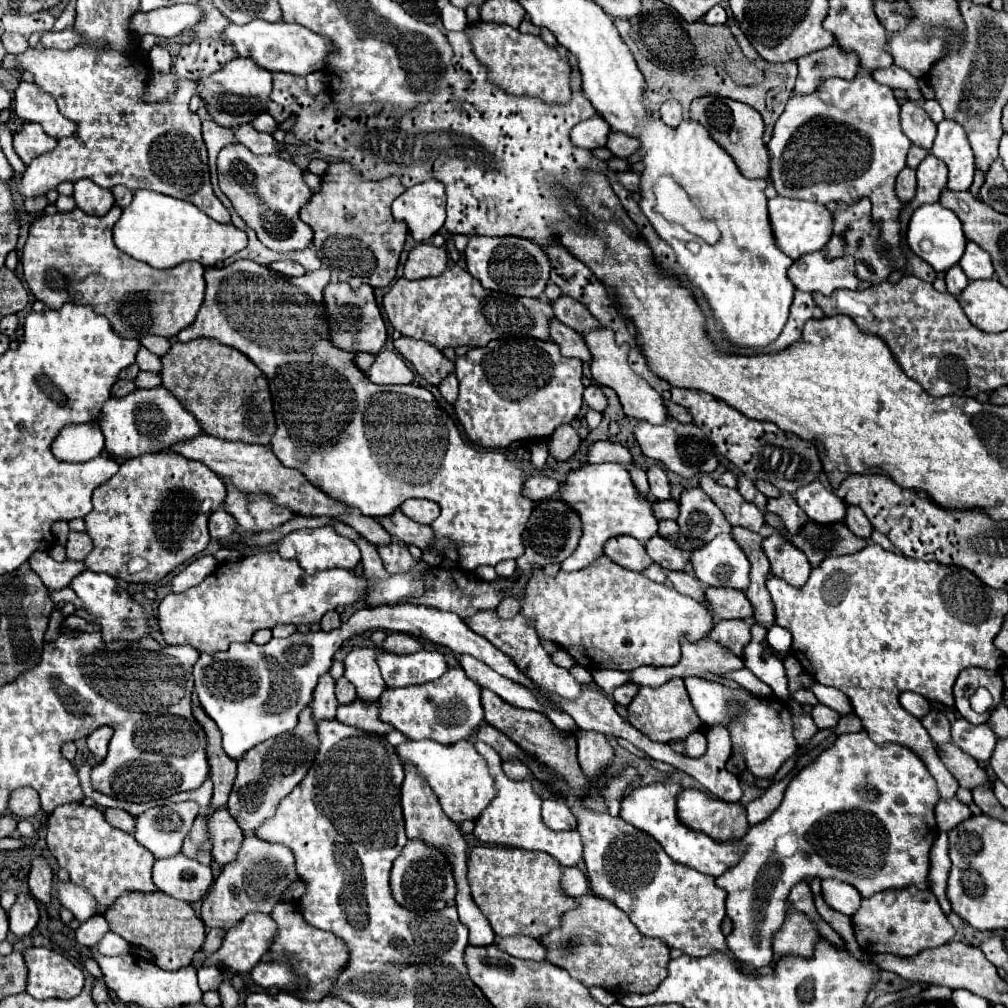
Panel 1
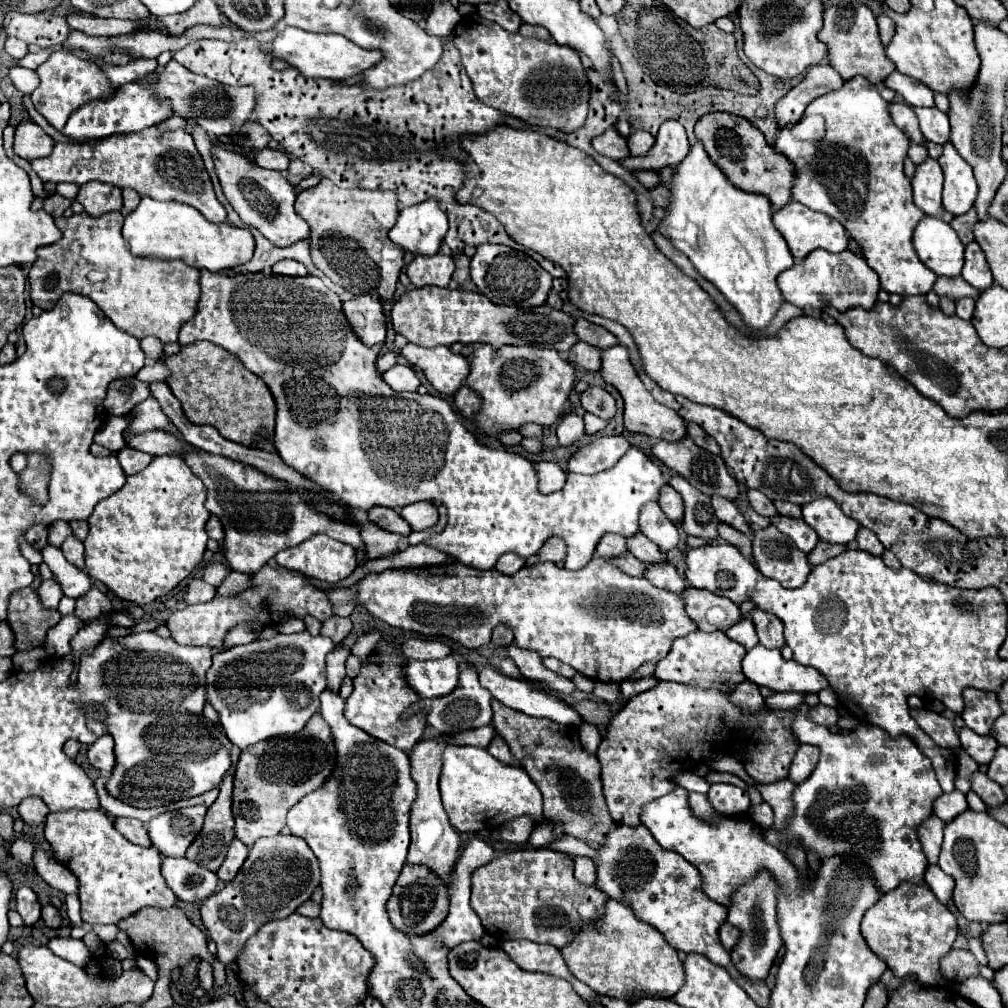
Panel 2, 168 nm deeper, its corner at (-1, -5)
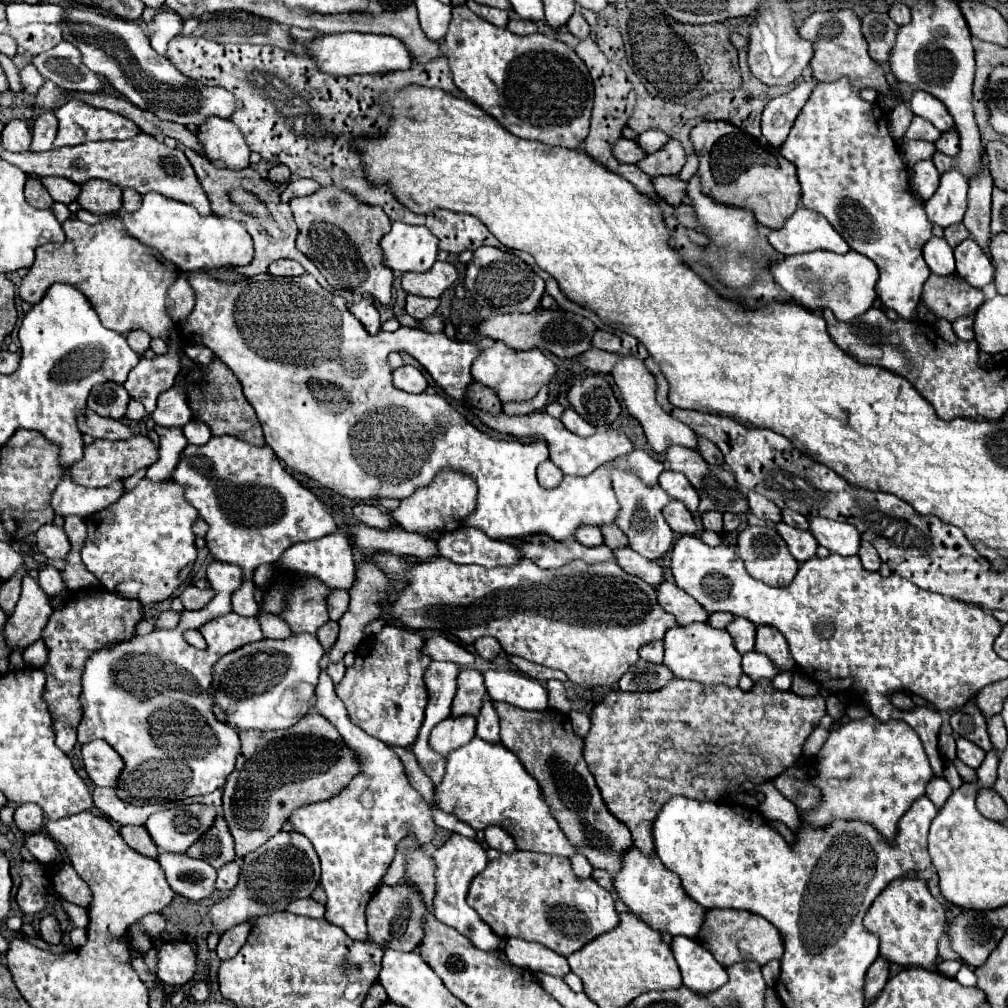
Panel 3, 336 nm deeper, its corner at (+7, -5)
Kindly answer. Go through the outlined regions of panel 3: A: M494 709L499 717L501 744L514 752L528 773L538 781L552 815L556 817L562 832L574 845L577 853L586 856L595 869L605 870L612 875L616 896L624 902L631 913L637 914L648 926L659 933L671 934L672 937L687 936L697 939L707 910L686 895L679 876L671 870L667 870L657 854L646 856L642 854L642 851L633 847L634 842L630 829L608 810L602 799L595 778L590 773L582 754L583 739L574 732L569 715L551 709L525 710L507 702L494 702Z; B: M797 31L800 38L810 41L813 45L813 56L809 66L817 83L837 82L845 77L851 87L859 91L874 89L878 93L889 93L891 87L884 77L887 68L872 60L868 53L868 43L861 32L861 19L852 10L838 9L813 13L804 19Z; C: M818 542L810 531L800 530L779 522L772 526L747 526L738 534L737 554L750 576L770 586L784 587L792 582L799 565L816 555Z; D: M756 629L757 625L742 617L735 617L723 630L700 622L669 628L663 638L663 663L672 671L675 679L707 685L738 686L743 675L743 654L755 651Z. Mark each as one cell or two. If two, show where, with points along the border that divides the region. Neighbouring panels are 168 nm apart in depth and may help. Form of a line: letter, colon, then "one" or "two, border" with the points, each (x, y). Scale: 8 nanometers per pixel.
A: two, border (632, 847), (623, 855), (621, 867), (613, 877)
B: one
C: two, border (774, 526), (785, 543), (787, 550), (799, 564)
D: two, border (726, 629), (725, 631), (733, 641), (733, 645), (742, 654)

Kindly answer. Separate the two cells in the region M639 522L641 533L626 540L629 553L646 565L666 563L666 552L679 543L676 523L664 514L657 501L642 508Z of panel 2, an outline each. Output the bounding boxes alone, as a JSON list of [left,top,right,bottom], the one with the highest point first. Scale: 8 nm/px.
[[639,501,679,553],[626,533,667,565]]

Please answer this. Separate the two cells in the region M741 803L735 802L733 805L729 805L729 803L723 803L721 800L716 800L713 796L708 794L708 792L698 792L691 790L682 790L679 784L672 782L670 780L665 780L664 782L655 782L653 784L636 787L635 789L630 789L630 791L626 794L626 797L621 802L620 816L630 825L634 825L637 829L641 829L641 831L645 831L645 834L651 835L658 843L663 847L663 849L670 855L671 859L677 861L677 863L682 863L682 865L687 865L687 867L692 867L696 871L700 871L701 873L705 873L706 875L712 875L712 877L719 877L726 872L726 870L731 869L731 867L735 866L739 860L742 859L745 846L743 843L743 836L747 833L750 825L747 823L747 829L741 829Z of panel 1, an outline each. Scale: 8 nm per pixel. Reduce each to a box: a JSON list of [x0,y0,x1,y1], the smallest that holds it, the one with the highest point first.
[[620,780,745,877],[678,790,750,842]]

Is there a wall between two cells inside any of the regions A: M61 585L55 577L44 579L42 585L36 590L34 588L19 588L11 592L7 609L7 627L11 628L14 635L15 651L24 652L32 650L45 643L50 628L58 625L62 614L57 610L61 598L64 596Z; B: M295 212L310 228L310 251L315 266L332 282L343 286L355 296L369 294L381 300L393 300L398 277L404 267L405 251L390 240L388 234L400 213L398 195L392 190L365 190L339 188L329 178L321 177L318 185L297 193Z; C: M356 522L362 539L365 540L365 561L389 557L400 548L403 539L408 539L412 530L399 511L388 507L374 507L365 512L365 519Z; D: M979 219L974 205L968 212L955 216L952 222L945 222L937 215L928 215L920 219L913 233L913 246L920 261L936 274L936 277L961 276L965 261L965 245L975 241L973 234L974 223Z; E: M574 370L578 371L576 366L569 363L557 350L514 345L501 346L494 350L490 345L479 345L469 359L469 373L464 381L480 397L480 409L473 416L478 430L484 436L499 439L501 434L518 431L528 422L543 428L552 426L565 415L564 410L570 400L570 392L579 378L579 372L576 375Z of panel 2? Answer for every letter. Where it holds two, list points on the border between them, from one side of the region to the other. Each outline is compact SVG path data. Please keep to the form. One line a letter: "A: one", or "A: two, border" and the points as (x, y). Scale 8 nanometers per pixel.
A: two, border (37, 591), (41, 602), (46, 607), (56, 609)
B: one
C: two, border (365, 519), (375, 523), (383, 530), (399, 534), (403, 538)
D: two, border (949, 222), (957, 234), (964, 245)
E: one

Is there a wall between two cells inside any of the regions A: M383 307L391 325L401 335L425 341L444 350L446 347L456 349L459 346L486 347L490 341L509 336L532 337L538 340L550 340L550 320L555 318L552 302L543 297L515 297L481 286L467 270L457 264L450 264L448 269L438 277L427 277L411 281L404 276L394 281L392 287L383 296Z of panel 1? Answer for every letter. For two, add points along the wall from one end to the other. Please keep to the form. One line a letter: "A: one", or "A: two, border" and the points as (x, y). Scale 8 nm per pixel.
A: one

